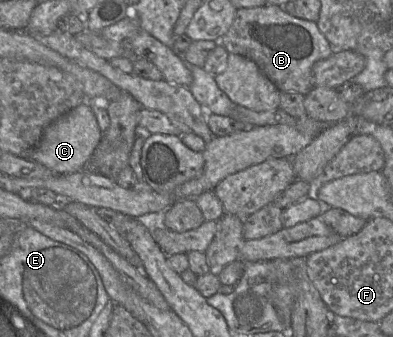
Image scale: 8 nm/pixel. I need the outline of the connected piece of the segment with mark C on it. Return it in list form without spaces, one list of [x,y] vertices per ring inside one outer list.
[[[88,101],[73,108],[52,122],[45,130],[37,146],[27,155],[53,173],[69,174],[81,171],[100,142],[102,132]]]

